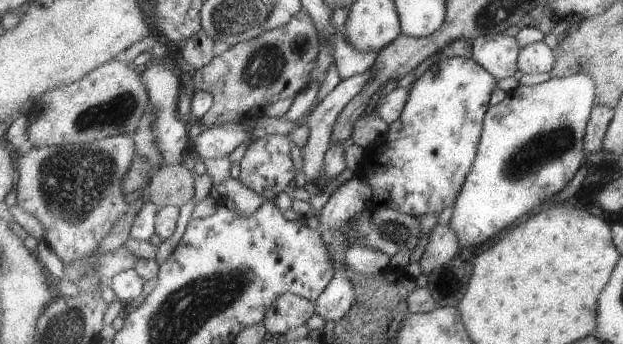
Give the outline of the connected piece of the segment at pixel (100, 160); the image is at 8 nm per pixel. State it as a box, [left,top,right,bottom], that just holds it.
[16,135,137,262]

